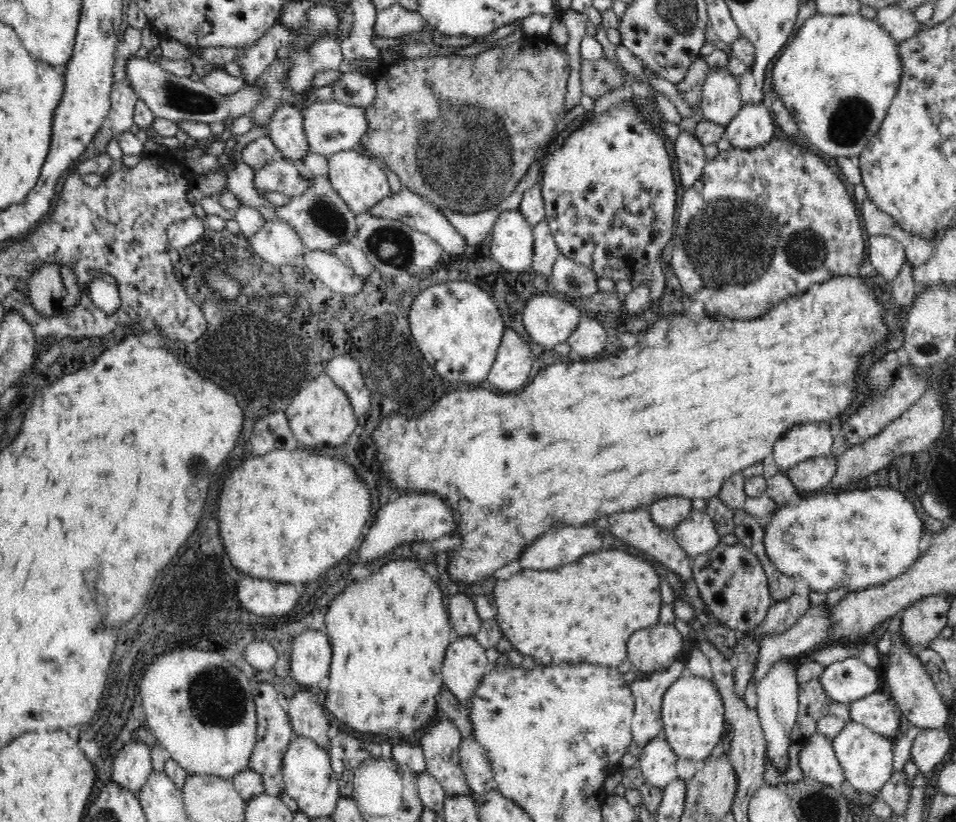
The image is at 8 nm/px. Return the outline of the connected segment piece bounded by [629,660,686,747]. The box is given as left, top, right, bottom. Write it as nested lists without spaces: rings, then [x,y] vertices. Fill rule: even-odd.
[[[675,660],[669,667],[654,671],[649,678],[630,685],[634,695],[634,716],[631,723],[632,742],[643,747],[649,740],[663,736],[662,698],[686,671],[686,664]]]

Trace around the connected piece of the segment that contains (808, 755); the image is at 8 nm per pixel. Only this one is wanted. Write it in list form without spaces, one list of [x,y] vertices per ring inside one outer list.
[[[818,732],[810,736],[808,744],[804,744],[798,765],[804,776],[828,786],[839,787],[846,779],[844,768],[834,753],[832,739]]]

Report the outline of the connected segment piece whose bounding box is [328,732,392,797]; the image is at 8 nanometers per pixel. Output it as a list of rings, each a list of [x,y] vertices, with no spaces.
[[[339,732],[336,737],[330,739],[329,756],[331,767],[336,773],[340,794],[342,797],[350,797],[353,790],[354,772],[366,758],[390,759],[392,747],[386,742],[356,742],[354,738],[344,740],[344,732]]]

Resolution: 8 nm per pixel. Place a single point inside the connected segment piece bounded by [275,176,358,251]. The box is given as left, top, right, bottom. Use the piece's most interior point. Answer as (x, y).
(321, 218)

